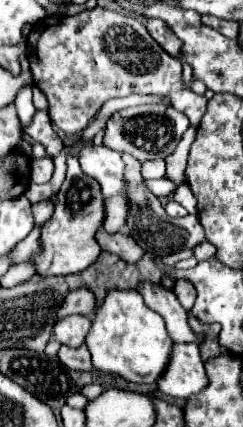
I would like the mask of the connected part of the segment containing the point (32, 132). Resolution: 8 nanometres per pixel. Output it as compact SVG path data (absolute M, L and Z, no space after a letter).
M38 111L32 125L23 128L28 135L30 135L34 140L41 143L48 154L56 157L60 154L64 147L64 142L62 139L54 133L52 129L52 121L48 117L48 113L44 111Z

